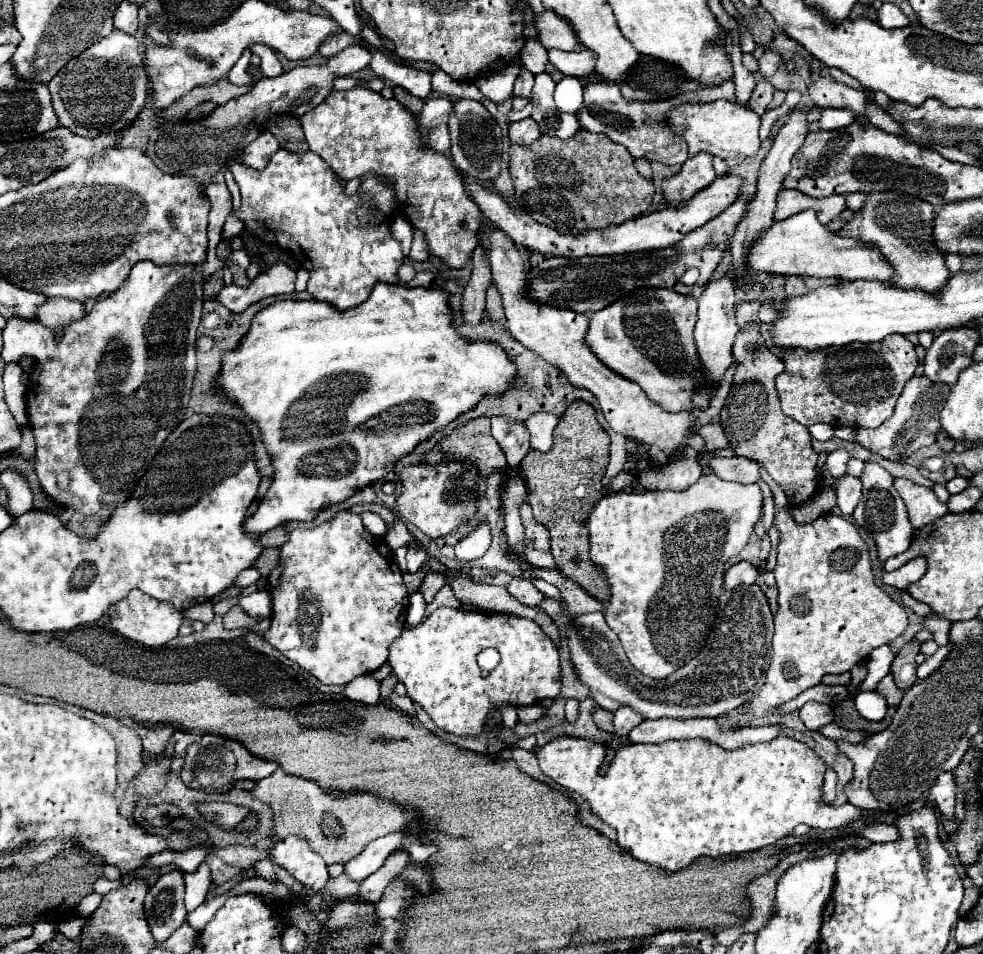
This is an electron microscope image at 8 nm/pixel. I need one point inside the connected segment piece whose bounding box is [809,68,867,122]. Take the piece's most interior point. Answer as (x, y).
(828, 93)

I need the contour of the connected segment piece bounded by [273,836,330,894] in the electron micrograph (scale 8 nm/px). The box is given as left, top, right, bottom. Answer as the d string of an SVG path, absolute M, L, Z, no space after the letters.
M287 836L285 840L279 840L279 846L273 850L273 858L302 884L315 887L318 894L330 879L329 868L323 858L315 854L309 842L301 836Z

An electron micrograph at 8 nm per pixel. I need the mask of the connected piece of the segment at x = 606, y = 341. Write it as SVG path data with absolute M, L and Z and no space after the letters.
M637 288L635 292L619 298L615 304L593 312L587 332L587 346L607 364L611 370L637 382L661 408L669 412L689 410L697 416L699 424L717 422L719 410L731 388L731 376L735 364L727 370L723 384L717 388L707 410L699 410L691 404L691 394L699 386L703 374L699 372L699 358L695 356L693 328L697 322L697 300L693 296L677 294L675 290L661 288Z

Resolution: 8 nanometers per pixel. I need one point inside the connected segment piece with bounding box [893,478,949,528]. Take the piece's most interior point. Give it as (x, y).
(922, 505)

